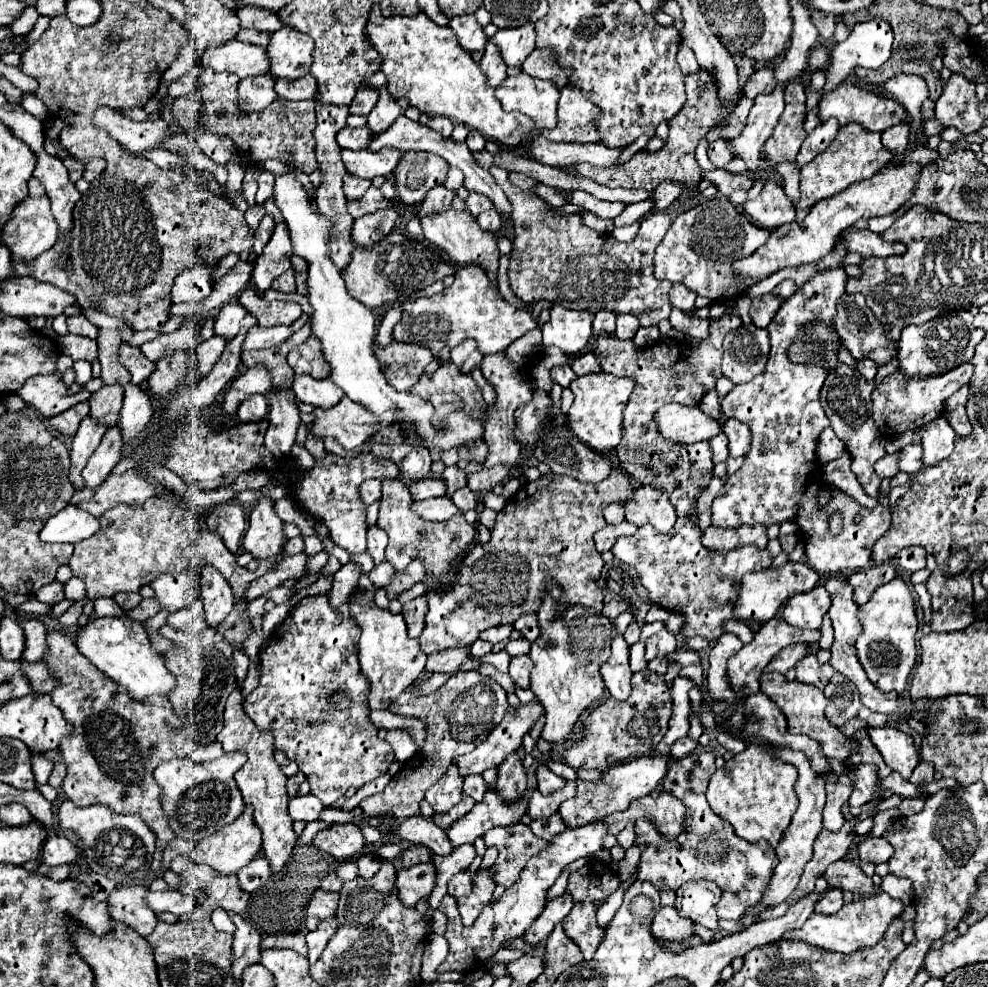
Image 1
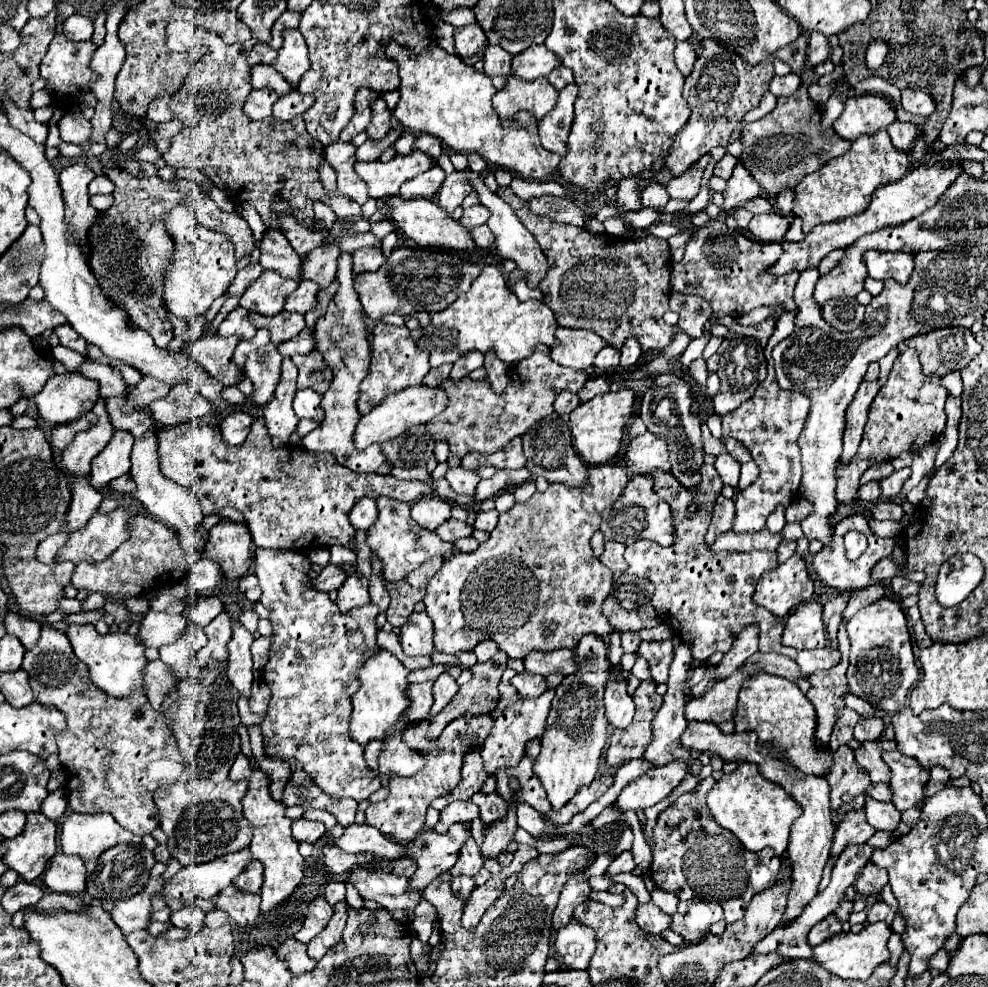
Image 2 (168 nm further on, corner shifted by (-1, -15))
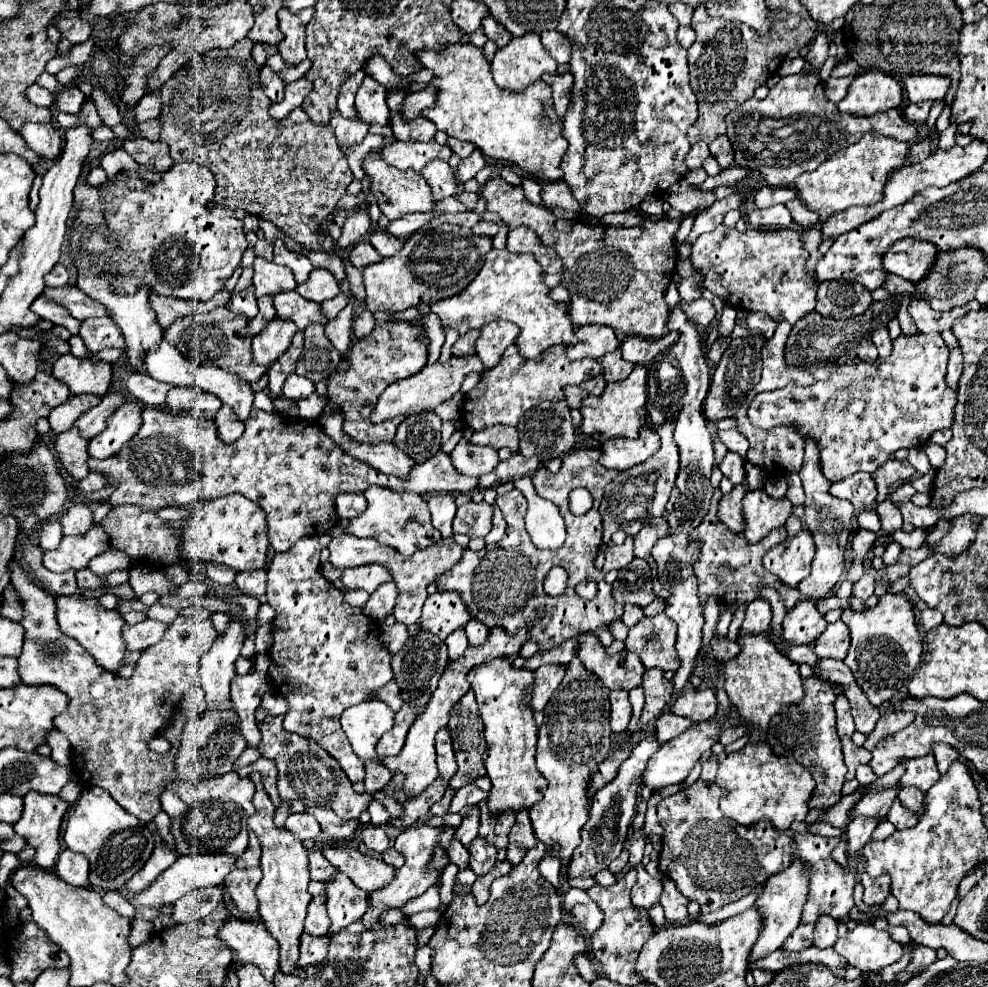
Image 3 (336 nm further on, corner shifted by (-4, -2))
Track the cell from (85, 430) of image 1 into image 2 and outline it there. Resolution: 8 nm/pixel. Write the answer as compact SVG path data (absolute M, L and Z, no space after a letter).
M76 476L72 482L72 504L66 516L66 532L82 528L98 510L102 498L102 492L90 486L90 476Z

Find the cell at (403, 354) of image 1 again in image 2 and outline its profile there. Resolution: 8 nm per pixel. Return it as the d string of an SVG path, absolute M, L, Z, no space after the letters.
M378 322L372 332L372 346L370 346L370 368L366 378L360 384L360 398L358 398L358 412L366 414L376 408L388 394L396 394L408 386L422 384L422 378L430 372L428 352L416 346L422 328L408 330L404 326L392 326Z

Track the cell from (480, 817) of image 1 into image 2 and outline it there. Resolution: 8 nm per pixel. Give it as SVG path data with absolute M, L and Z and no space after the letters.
M466 822L450 826L446 834L434 830L422 830L406 848L406 856L414 858L418 864L416 874L410 878L410 884L416 890L424 890L434 878L442 872L448 872L460 854L460 848L470 838L470 826Z

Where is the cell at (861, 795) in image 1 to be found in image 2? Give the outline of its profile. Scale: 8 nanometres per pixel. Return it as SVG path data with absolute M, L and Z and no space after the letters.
M866 794L864 812L866 812L868 824L874 826L876 830L888 830L888 832L892 832L898 826L898 822L900 822L900 812L894 808L892 802L874 800L868 794Z

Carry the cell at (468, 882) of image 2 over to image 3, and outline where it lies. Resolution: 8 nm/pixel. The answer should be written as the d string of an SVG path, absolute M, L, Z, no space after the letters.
M453 839L449 843L449 849L447 849L447 855L449 855L449 861L455 863L459 869L467 869L469 867L469 851L463 843L459 843L457 839Z

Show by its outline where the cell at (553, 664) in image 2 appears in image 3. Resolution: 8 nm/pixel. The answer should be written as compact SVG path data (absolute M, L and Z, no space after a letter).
M585 635L585 639L581 639L579 659L611 691L613 689L631 691L639 687L645 673L641 659L637 659L637 655L633 653L617 653L613 657L607 657L605 647L597 643L595 635Z

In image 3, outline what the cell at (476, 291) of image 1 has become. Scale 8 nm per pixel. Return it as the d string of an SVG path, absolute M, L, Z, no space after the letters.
M491 249L477 279L455 297L433 303L431 311L441 319L443 327L457 329L461 335L471 329L481 329L485 323L495 319L513 321L521 329L521 335L515 343L521 355L527 355L529 359L539 359L553 345L559 345L563 341L577 341L567 305L549 297L549 287L545 285L543 275L545 273L541 265L537 265L533 255L517 255L509 253L507 249Z

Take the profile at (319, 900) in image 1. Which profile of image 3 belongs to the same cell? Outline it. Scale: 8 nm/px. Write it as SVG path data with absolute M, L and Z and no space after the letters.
M311 881L309 883L309 893L311 893L311 903L309 903L309 913L305 919L305 931L315 937L323 937L329 933L331 921L327 915L327 895L325 895L325 883L323 881Z

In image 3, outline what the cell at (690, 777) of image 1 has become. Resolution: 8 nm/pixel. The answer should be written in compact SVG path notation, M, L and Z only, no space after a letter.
M715 760L703 762L699 779L691 787L665 797L657 805L657 815L665 829L659 869L665 877L675 881L677 889L687 899L695 899L701 905L701 913L711 913L749 895L771 875L787 869L795 859L803 861L809 867L809 897L805 911L801 913L799 929L795 929L793 935L789 935L781 945L785 951L803 951L805 947L813 945L813 927L821 915L841 919L855 905L855 877L847 875L845 869L831 857L831 849L839 843L839 839L793 833L791 829L777 831L769 821L757 821L751 827L745 827L725 819L723 811L719 809L719 799L725 797L725 789L716 783L718 767Z

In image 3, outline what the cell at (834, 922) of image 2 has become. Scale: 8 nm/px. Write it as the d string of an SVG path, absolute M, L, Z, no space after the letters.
M823 915L821 919L817 919L815 923L815 933L813 933L813 945L817 949L825 949L825 947L833 947L837 941L837 921L833 921L831 917Z

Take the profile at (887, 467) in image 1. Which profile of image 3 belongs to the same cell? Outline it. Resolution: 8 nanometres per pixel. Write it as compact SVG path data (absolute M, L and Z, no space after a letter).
M861 473L833 483L829 493L837 499L847 499L857 511L875 505L875 497L877 497L877 489L871 475L861 475Z

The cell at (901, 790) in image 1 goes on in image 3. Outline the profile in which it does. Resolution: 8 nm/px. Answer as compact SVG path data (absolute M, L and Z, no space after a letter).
M859 765L857 771L855 771L855 779L861 783L861 785L871 785L877 781L877 777L871 773L871 767L869 765Z

